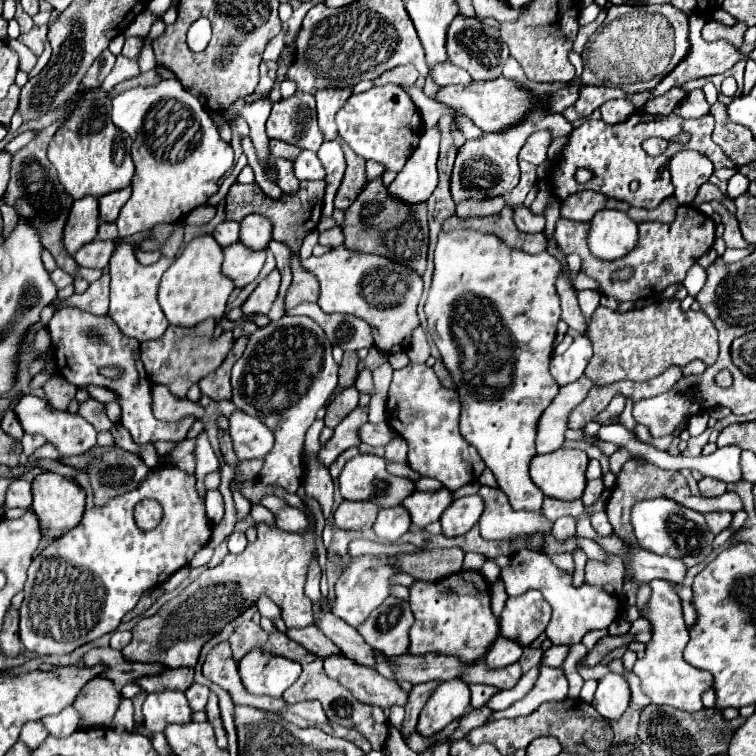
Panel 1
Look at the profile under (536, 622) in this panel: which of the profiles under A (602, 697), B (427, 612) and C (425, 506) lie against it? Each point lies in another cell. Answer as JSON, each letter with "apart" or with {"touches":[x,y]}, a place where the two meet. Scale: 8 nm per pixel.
{"A":"apart","B":{"touches":[498,626]},"C":"apart"}

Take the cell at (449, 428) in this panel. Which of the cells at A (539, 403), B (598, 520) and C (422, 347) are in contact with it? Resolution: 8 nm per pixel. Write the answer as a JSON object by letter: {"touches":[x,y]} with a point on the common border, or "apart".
{"A":{"touches":[461,433]},"B":"apart","C":{"touches":[417,362]}}

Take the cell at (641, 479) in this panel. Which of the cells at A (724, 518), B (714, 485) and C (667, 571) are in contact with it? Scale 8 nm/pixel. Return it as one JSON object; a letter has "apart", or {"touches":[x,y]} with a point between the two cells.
{"A":{"touches":[720,510]},"B":{"touches":[713,496]},"C":{"touches":[632,546]}}

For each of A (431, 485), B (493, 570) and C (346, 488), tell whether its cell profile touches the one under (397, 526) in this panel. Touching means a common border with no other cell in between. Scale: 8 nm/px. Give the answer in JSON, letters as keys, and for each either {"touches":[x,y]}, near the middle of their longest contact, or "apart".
{"A":"apart","B":"apart","C":{"touches":[391,506]}}

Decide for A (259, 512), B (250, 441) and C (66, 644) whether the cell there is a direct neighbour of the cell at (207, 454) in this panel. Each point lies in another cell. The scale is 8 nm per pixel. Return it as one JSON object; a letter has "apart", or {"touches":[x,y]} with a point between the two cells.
{"A":"apart","B":"apart","C":{"touches":[196,489]}}

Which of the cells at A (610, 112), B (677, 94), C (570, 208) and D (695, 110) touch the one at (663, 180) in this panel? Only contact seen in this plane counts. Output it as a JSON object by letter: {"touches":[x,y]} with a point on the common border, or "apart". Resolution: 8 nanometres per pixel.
{"A":{"touches":[617,122]},"B":{"touches":[655,115]},"C":{"touches":[586,189]},"D":{"touches":[689,118]}}

